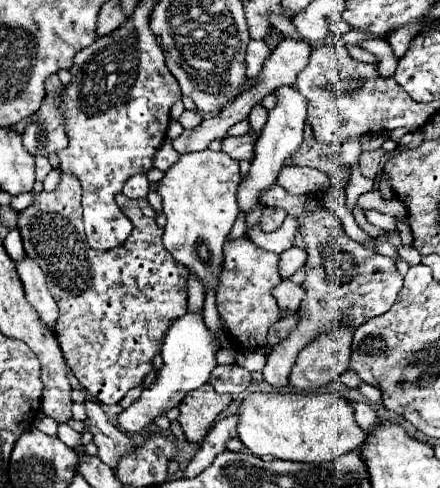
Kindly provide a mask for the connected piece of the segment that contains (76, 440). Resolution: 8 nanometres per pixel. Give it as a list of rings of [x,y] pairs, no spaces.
[[[58,423],[58,439],[64,441],[68,447],[72,447],[78,455],[82,453],[82,447],[80,447],[80,433],[74,431],[72,427],[68,427],[66,423]]]

